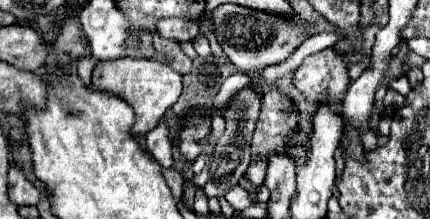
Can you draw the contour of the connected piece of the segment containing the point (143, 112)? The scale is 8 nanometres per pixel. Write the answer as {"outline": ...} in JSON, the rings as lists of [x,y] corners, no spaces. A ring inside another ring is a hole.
{"outline":[[[119,57],[99,61],[93,69],[91,85],[95,87],[95,91],[105,91],[123,97],[135,109],[135,125],[131,131],[137,137],[143,137],[145,133],[153,131],[163,113],[173,107],[173,103],[181,95],[181,75],[171,65],[163,65],[159,61],[143,57]]]}

